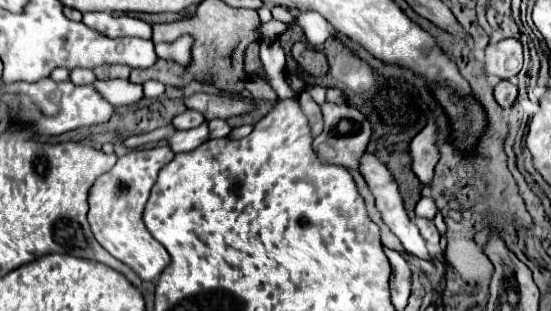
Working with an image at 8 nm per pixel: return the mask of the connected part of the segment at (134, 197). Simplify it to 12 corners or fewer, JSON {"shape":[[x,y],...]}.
{"shape":[[137,149],[89,187],[89,225],[143,281],[169,265],[143,209],[175,153]]}

